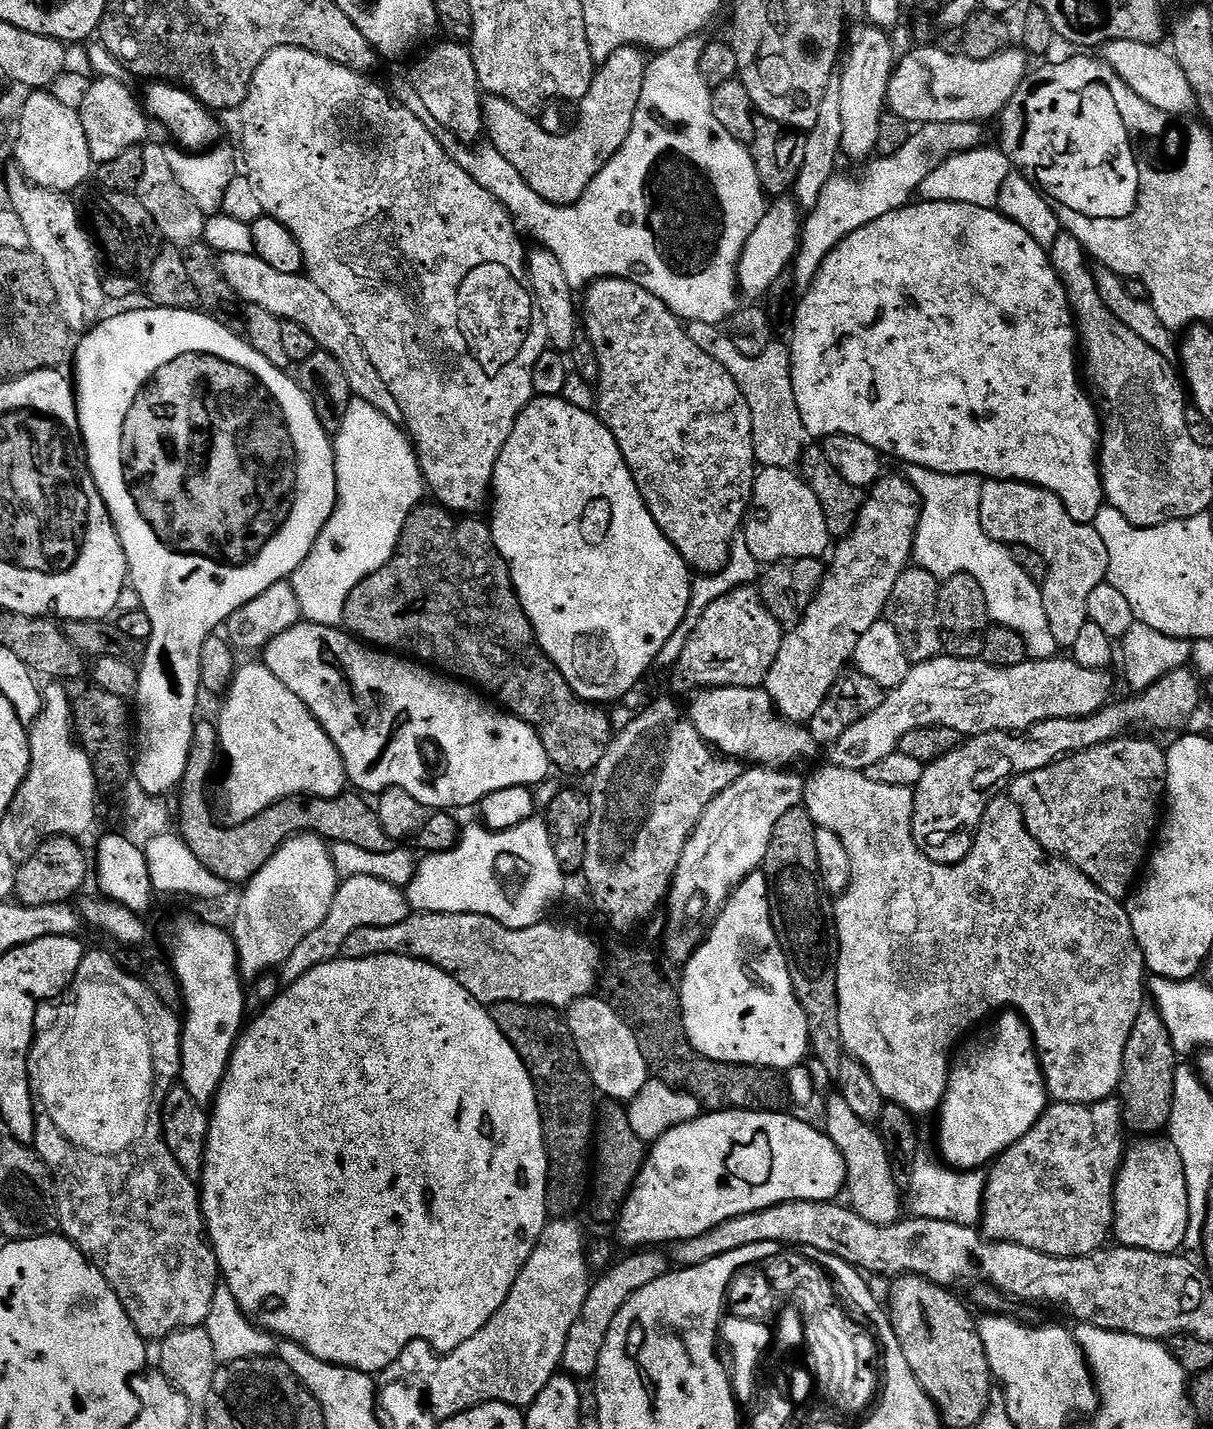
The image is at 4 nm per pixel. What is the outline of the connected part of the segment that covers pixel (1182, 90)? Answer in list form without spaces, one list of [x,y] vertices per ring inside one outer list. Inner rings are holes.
[[[1110,42],[1103,45],[1102,59],[1126,86],[1130,86],[1130,90],[1134,90],[1134,94],[1138,94],[1138,98],[1171,116],[1187,117],[1191,113],[1188,111],[1196,108],[1196,95],[1190,82],[1186,82],[1186,74],[1182,74],[1182,66],[1178,66],[1175,56],[1162,49],[1146,42]]]

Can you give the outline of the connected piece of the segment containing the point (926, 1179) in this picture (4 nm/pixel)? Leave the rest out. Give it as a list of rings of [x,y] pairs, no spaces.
[[[917,1156],[914,1178],[911,1186],[906,1189],[907,1203],[908,1200],[912,1203],[911,1215],[961,1224],[967,1228],[977,1227],[984,1215],[985,1173],[980,1170],[962,1172],[945,1166],[939,1159],[927,1160],[926,1156]]]

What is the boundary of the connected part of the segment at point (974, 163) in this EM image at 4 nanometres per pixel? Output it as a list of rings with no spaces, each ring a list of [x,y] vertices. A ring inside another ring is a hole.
[[[981,146],[969,152],[959,152],[950,158],[940,161],[922,182],[918,190],[921,201],[958,202],[970,206],[996,208],[999,202],[999,190],[1010,171],[1006,154],[999,147]]]

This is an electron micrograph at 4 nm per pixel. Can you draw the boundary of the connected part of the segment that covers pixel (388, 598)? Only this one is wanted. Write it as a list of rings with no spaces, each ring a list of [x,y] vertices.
[[[435,502],[420,503],[410,514],[410,518],[406,518],[406,526],[402,526],[402,534],[398,538],[398,546],[394,550],[390,562],[386,562],[386,566],[382,566],[362,582],[358,582],[358,586],[354,586],[354,590],[346,598],[343,627],[357,640],[369,646],[375,646],[377,649],[387,650],[393,654],[403,654],[405,657],[411,658],[449,678],[455,678],[469,686],[475,686],[485,697],[495,701],[503,711],[517,716],[519,720],[526,722],[536,731],[538,738],[542,738],[542,746],[546,746],[548,763],[553,769],[561,768],[564,772],[573,772],[576,776],[585,775],[584,777],[587,777],[595,772],[598,762],[602,762],[602,754],[606,754],[606,750],[610,746],[614,735],[611,718],[604,713],[607,711],[603,707],[593,704],[591,700],[578,698],[578,694],[574,694],[574,690],[570,690],[566,678],[562,678],[562,674],[556,669],[554,662],[550,662],[550,658],[545,656],[540,649],[530,618],[526,614],[526,610],[522,610],[522,602],[516,593],[508,564],[494,546],[491,527],[485,521],[483,524],[480,518],[461,518],[457,513],[450,512],[442,507],[441,504]]]

